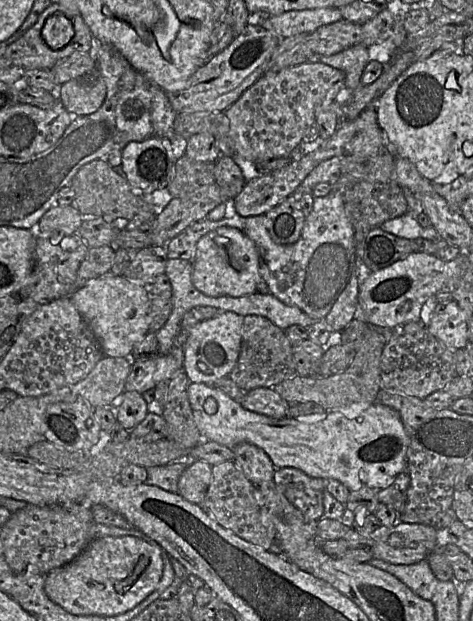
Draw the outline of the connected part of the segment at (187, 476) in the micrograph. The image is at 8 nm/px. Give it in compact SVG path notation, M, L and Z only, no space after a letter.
M196 461L180 475L178 494L185 500L200 505L212 479L212 466L205 461Z

